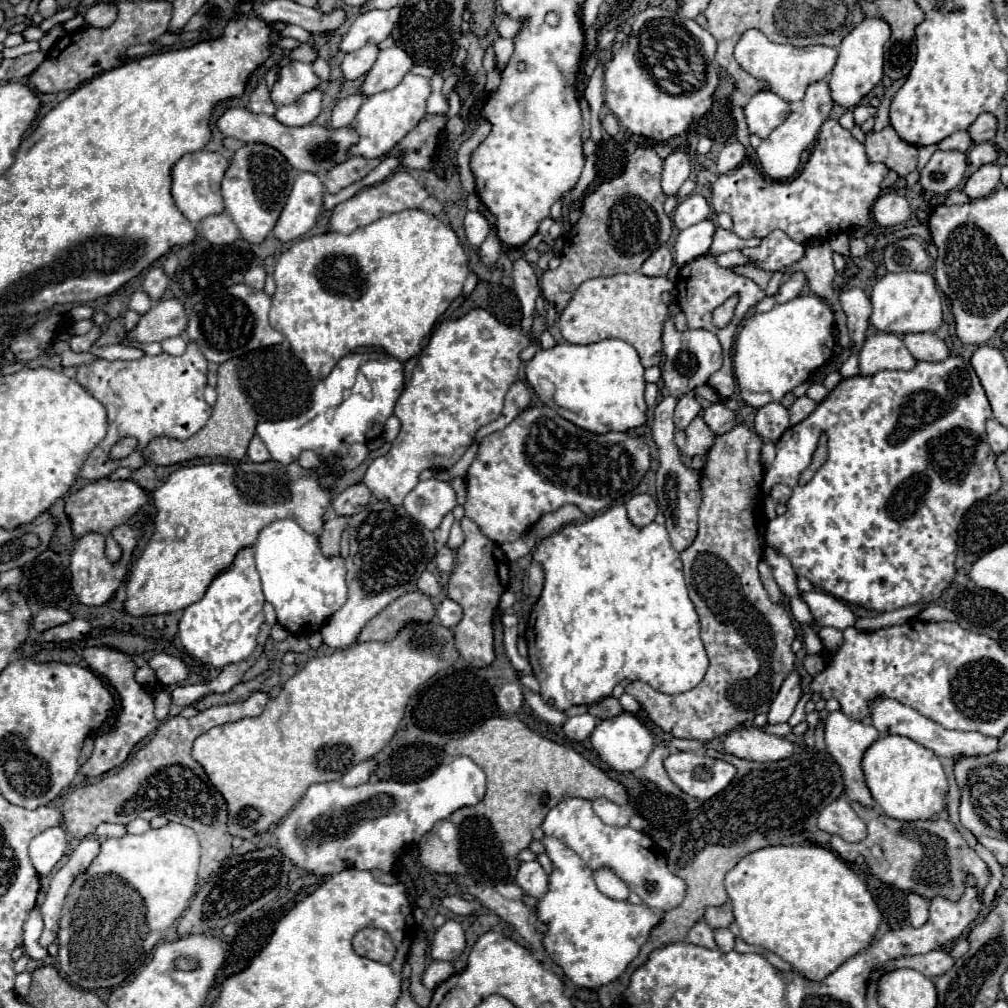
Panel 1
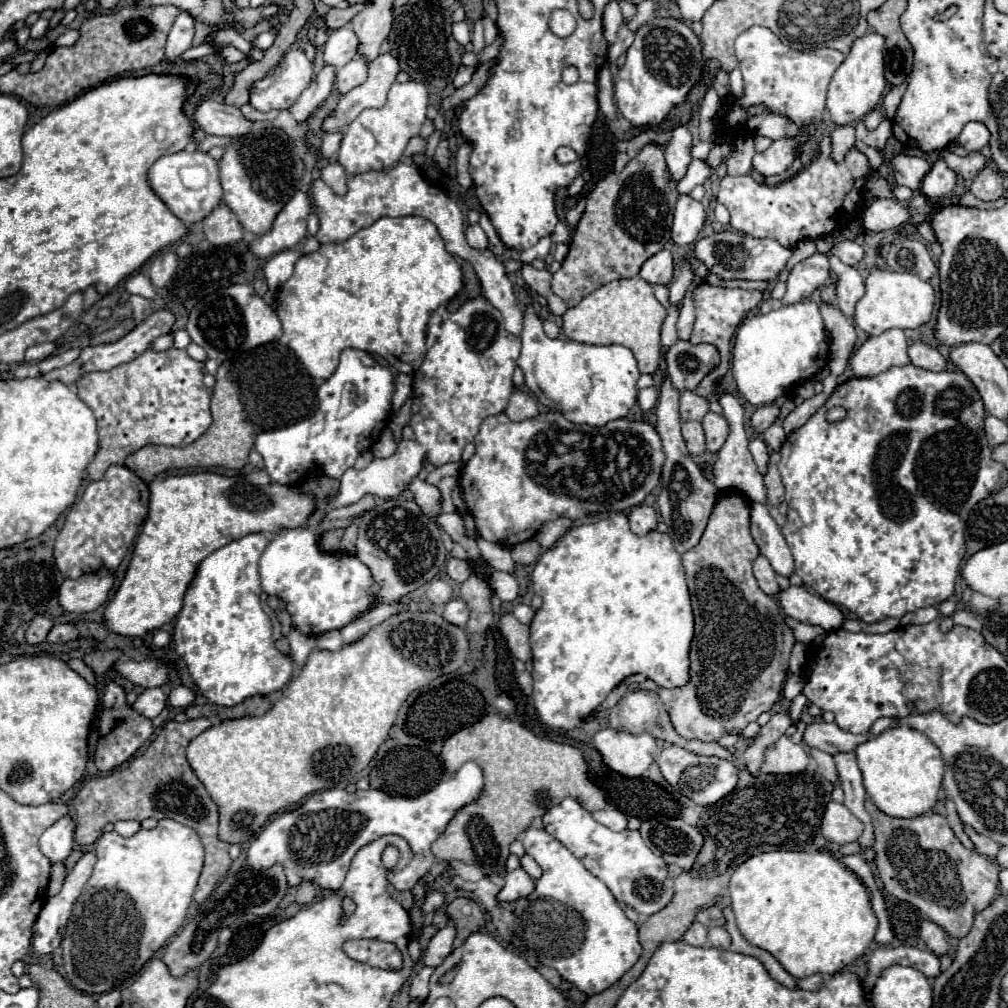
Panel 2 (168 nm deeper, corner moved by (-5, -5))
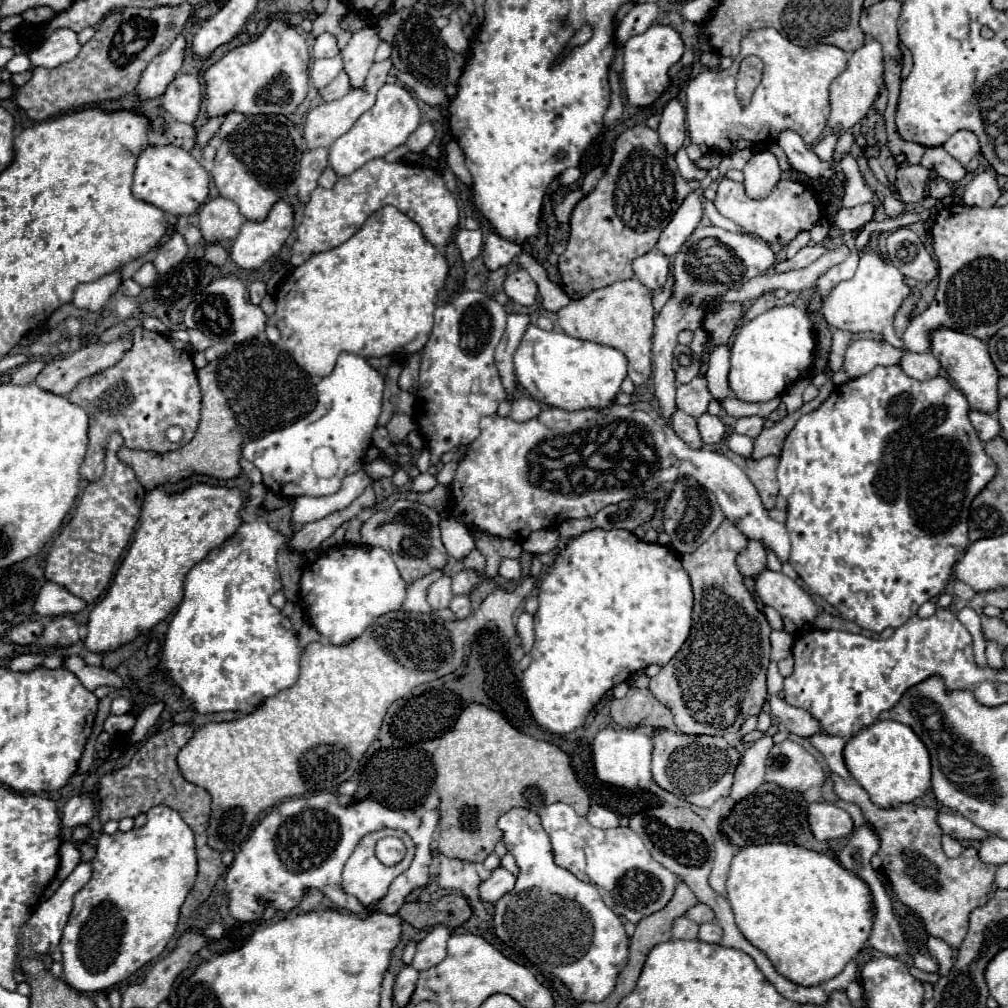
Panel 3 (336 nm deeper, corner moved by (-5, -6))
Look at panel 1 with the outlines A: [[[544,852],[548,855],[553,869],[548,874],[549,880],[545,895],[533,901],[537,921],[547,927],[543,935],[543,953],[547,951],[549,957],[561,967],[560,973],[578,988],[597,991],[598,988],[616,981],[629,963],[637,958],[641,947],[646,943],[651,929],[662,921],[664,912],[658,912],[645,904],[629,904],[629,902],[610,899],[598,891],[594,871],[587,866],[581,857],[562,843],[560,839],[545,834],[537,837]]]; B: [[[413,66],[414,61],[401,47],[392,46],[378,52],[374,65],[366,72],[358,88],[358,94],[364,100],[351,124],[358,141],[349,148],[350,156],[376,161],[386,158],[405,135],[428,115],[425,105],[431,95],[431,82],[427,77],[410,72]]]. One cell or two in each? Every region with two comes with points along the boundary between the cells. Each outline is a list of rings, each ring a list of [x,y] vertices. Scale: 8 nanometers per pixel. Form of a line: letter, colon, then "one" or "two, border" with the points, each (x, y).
A: one
B: two, border (409, 72), (391, 88), (364, 98)

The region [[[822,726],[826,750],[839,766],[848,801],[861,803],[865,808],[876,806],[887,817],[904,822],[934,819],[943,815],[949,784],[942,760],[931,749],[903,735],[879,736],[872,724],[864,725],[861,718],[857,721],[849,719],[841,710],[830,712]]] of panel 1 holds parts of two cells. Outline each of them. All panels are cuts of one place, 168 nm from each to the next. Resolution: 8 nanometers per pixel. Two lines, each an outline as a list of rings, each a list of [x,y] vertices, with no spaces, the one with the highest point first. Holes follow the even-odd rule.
[[[841,710],[830,712],[829,716],[822,722],[822,726],[826,750],[831,758],[837,762],[842,773],[847,800],[861,803],[865,808],[874,807],[873,796],[865,783],[861,760],[866,747],[877,741],[879,737],[877,729],[872,724],[864,725],[861,718],[857,721],[849,719]]]
[[[903,735],[879,736],[866,747],[861,767],[874,806],[887,817],[906,822],[943,815],[949,784],[942,760],[931,749]]]

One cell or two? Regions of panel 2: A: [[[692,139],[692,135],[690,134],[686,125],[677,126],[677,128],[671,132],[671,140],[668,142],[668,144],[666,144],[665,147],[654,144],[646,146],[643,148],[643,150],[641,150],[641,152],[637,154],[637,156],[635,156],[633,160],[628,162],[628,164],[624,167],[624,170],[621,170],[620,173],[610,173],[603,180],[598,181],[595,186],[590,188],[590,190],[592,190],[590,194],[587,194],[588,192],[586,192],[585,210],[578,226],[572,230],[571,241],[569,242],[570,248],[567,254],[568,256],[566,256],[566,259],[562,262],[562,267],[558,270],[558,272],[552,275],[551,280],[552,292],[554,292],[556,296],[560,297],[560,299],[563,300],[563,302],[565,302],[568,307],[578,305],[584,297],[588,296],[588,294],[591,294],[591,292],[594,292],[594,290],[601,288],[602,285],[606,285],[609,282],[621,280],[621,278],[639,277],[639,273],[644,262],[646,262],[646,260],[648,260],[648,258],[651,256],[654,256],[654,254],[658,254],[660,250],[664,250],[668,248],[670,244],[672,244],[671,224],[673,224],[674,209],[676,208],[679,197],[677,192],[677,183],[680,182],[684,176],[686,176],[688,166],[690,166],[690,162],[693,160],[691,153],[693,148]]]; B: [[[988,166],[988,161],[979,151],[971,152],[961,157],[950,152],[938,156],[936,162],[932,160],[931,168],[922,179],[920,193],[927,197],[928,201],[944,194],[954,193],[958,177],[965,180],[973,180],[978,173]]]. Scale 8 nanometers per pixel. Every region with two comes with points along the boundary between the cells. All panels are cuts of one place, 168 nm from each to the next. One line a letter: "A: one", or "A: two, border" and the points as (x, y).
A: two, border (664, 147), (664, 161), (667, 172), (677, 182)
B: two, border (942, 155), (943, 160), (959, 175)

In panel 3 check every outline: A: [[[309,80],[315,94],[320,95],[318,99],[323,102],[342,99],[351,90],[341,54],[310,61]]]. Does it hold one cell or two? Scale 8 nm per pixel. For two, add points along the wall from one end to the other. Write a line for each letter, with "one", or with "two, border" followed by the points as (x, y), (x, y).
A: two, border (342, 69), (324, 86), (314, 89)

